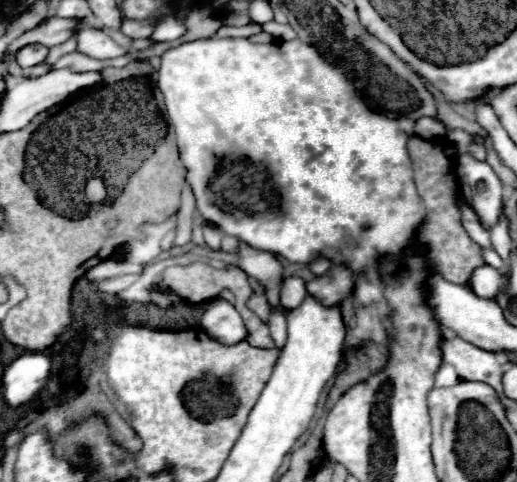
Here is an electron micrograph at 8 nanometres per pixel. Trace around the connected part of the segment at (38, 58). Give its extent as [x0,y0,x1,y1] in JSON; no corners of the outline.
[16,43,48,69]

